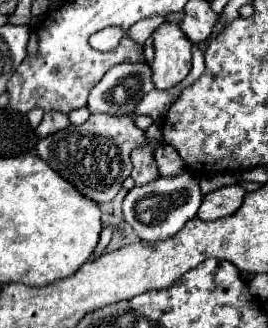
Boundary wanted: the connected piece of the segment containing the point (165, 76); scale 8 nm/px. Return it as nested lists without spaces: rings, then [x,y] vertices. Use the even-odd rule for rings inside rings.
[[[165,22],[153,34],[155,60],[153,78],[155,88],[167,90],[179,84],[191,70],[191,40],[183,34],[179,22]]]

